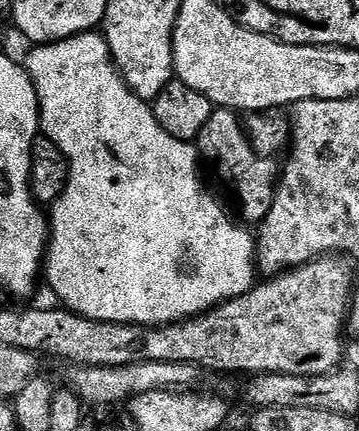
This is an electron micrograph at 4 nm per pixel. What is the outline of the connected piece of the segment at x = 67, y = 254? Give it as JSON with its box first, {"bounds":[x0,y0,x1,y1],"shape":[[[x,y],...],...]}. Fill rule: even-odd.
{"bounds":[25,31,257,325],"shape":[[[92,31],[79,33],[68,41],[55,41],[51,45],[40,45],[30,50],[32,53],[25,60],[25,68],[31,77],[33,87],[39,100],[39,128],[42,136],[49,138],[65,155],[71,172],[67,176],[65,191],[49,209],[49,244],[45,254],[45,281],[51,284],[53,292],[59,296],[58,304],[88,317],[94,321],[108,321],[118,325],[177,325],[188,321],[200,313],[208,313],[225,301],[245,295],[257,284],[257,237],[246,224],[234,221],[223,210],[223,205],[203,186],[199,178],[201,158],[194,144],[179,141],[161,123],[157,123],[155,110],[148,102],[143,101],[127,86],[119,70],[111,60],[107,38],[102,32]]]}

